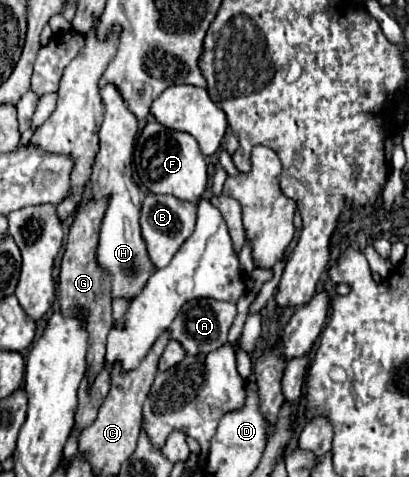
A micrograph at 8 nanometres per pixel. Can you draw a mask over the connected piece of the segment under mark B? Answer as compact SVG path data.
M149 193L143 201L143 207L141 207L139 225L141 225L141 233L143 233L143 239L145 239L151 263L157 269L161 269L171 261L175 251L193 233L193 229L195 229L195 203L181 201L181 199L171 197L171 195L153 195L153 193Z

